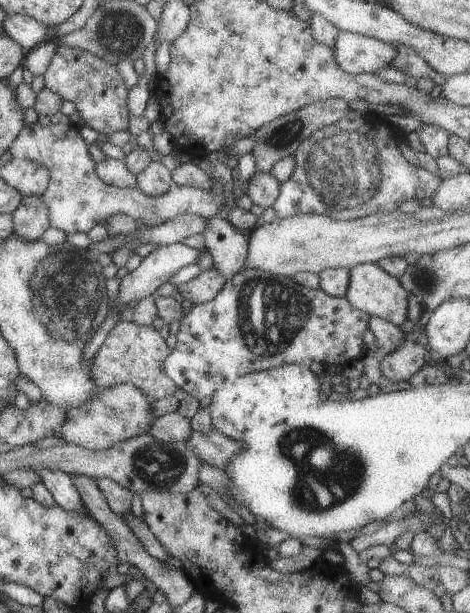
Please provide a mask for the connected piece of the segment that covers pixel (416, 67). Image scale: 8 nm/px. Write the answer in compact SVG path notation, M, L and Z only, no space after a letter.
M393 42L392 45L397 48L397 56L391 60L389 67L408 77L415 76L417 79L427 77L435 84L445 84L447 76L438 73L415 48L397 42Z

